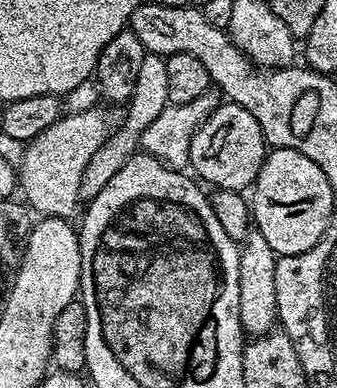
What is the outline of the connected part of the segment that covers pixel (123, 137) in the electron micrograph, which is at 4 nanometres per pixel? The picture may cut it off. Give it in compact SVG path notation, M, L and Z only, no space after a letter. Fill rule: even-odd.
M146 53L139 67L138 78L135 79L135 87L127 102L127 118L120 127L109 134L108 139L99 147L93 155L91 162L87 163L85 172L85 184L83 186L83 199L86 204L94 201L95 197L103 191L106 185L112 184L114 176L122 170L131 158L140 150L143 131L151 125L152 120L163 111L169 102L167 65L165 58L153 53Z

